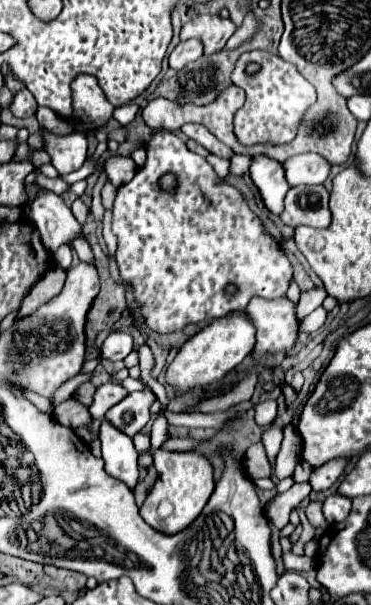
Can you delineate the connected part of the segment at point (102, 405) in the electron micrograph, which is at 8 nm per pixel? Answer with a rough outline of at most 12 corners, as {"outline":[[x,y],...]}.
{"outline":[[119,383],[99,385],[89,407],[93,419],[103,419],[127,397]]}

